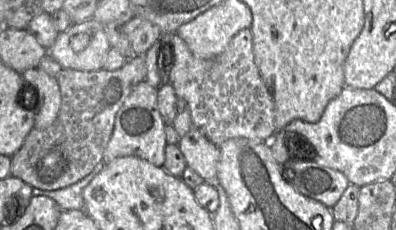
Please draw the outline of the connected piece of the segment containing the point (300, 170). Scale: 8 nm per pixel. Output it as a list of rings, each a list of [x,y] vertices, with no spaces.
[[[300,157],[283,166],[282,176],[302,195],[321,202],[331,209],[349,186],[347,177],[339,170],[314,160]]]

